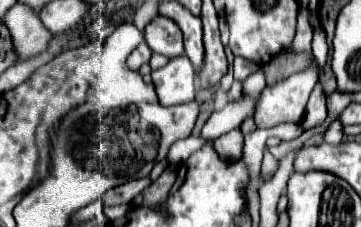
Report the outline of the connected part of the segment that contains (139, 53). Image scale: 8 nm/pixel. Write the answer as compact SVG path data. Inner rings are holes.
M140 43L140 45L132 51L132 55L128 57L128 67L134 69L134 71L138 71L138 67L140 67L142 63L148 63L150 55L152 55L152 51L148 49L148 45L146 45L146 43Z

